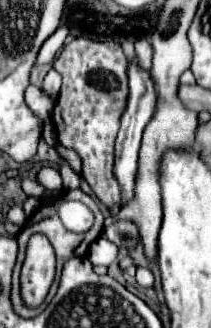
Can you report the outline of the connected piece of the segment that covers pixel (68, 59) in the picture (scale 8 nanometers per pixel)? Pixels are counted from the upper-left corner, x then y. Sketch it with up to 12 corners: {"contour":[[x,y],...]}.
{"contour":[[73,38],[53,68],[57,140],[107,208],[127,108],[117,42]]}

